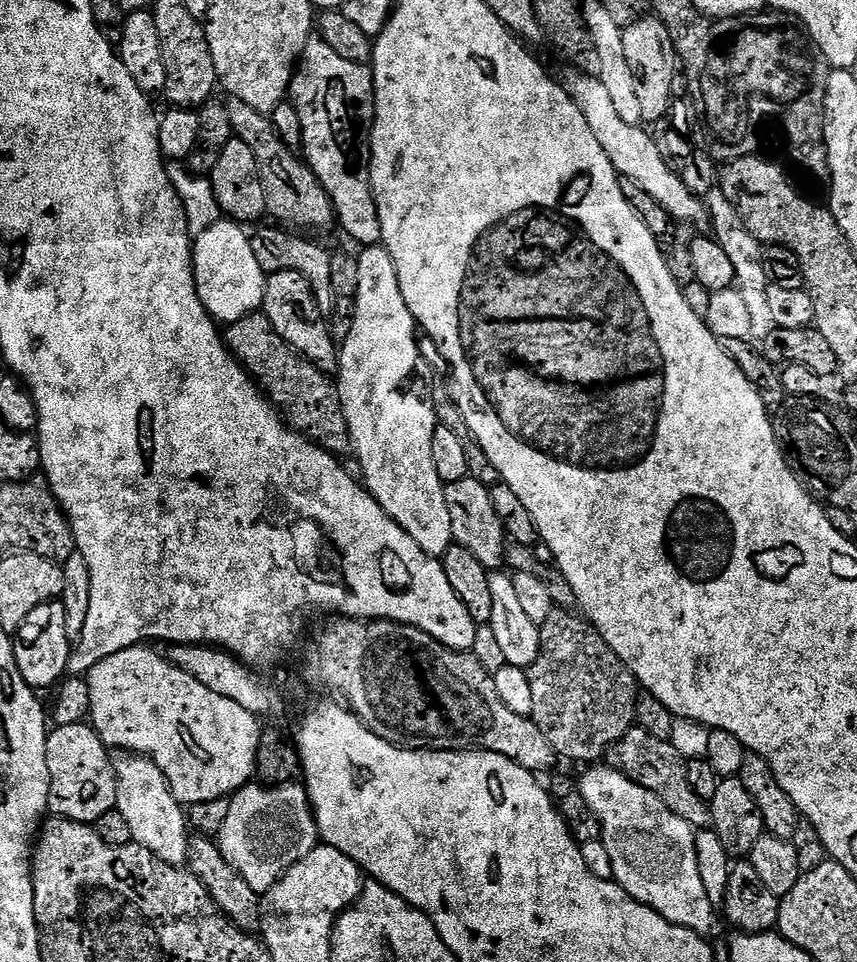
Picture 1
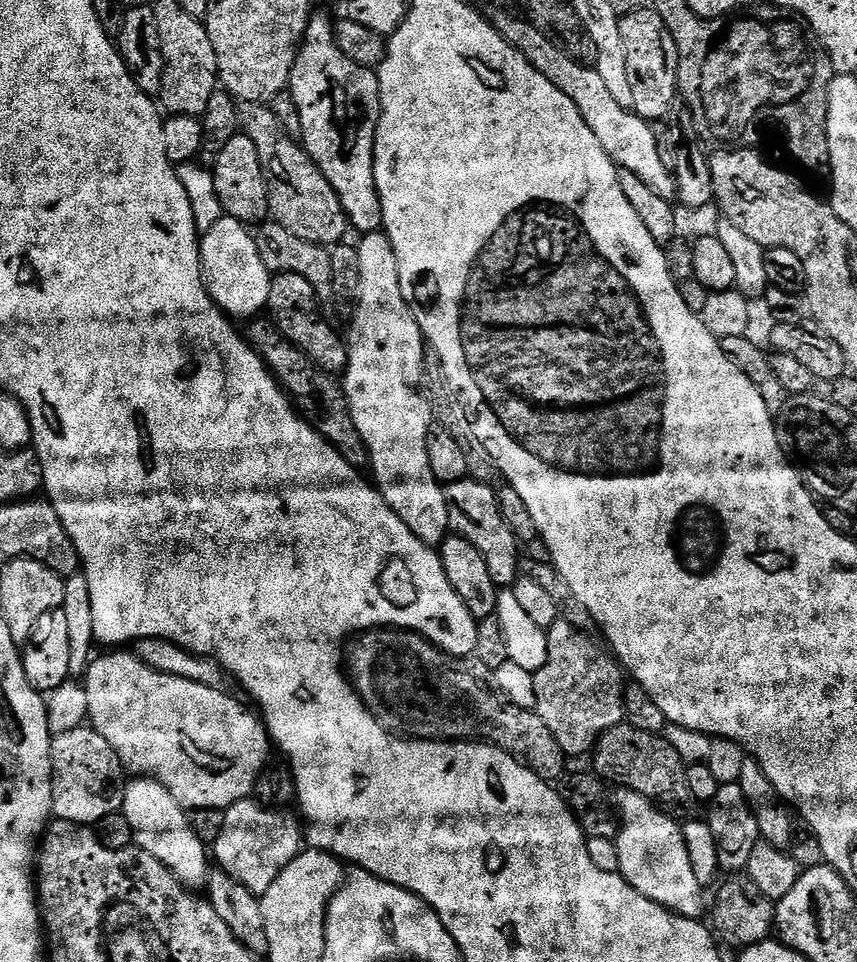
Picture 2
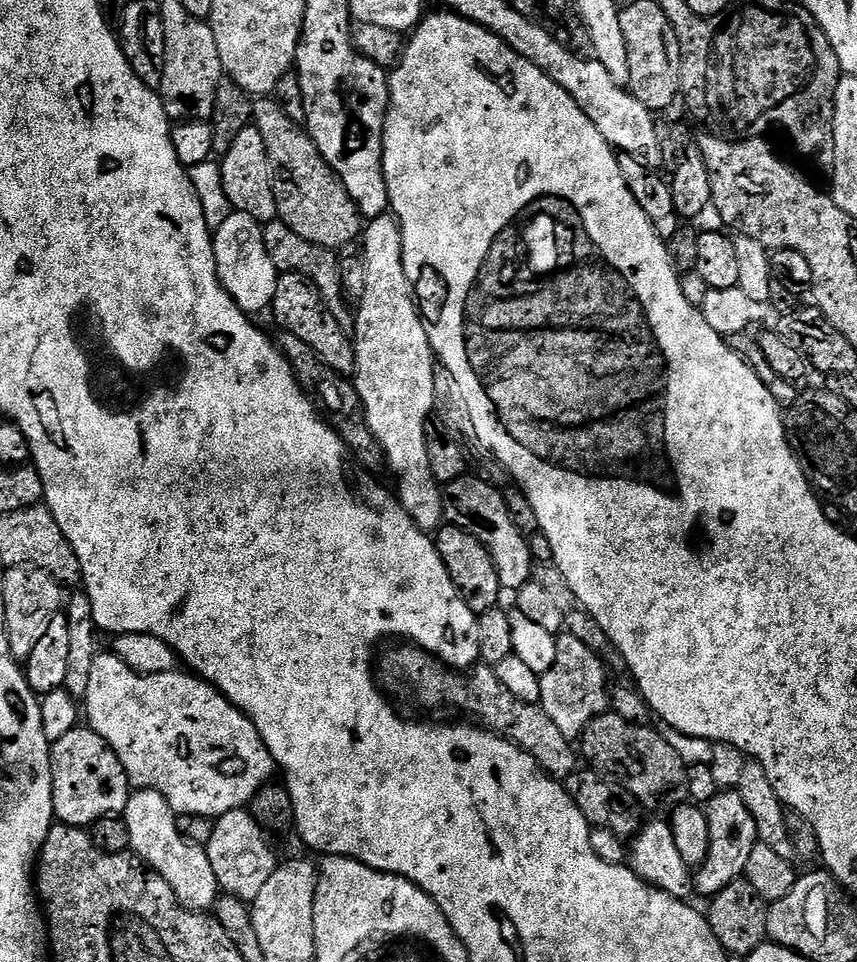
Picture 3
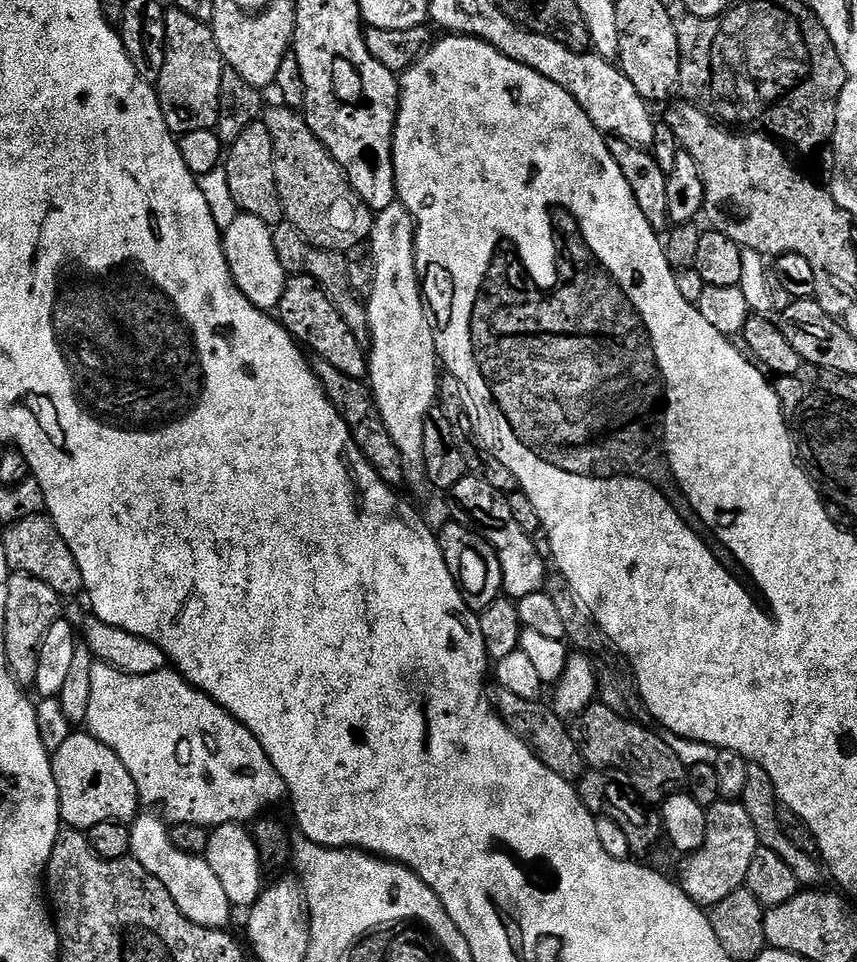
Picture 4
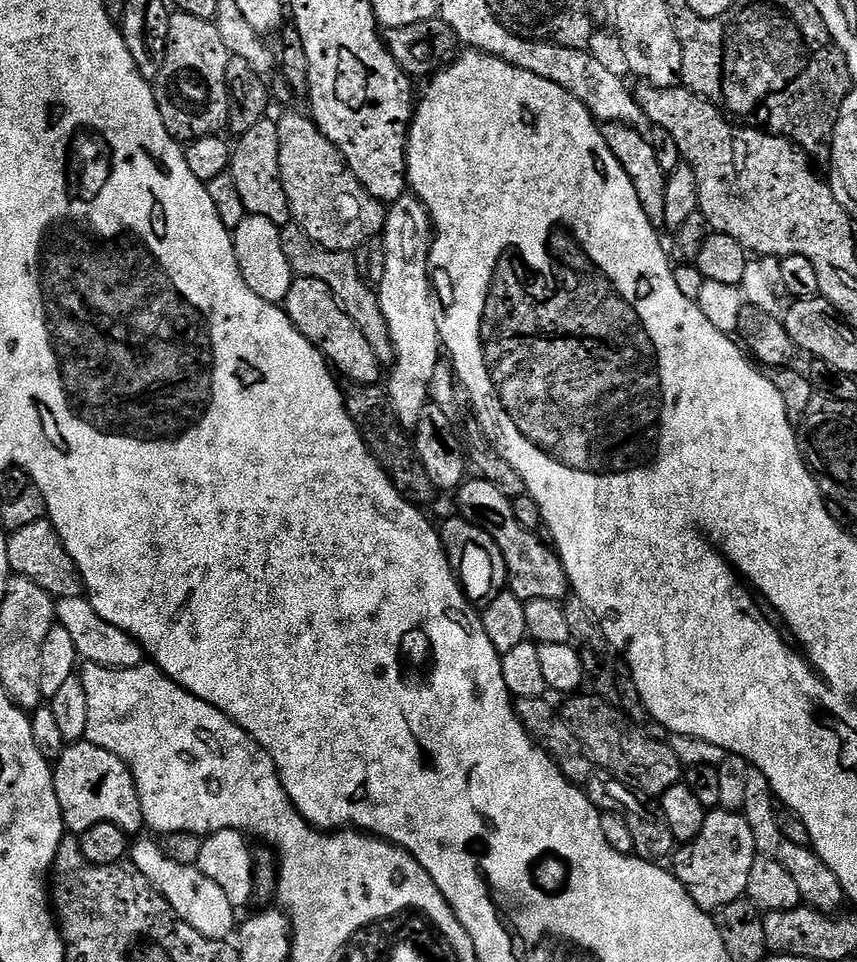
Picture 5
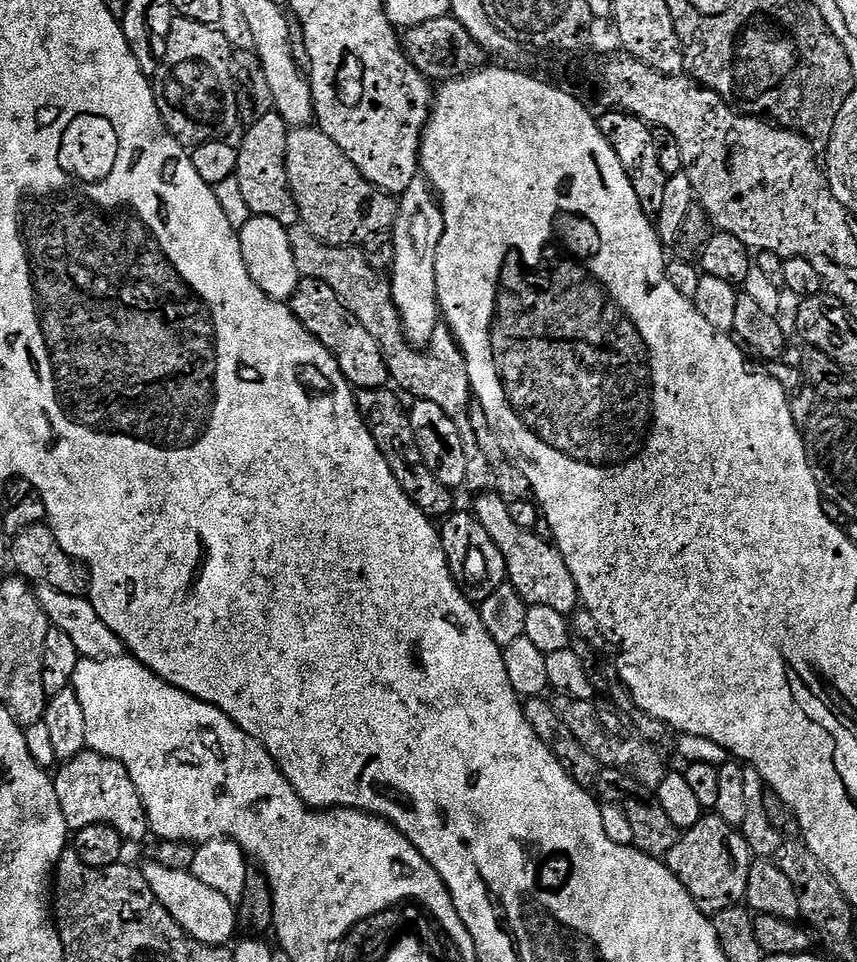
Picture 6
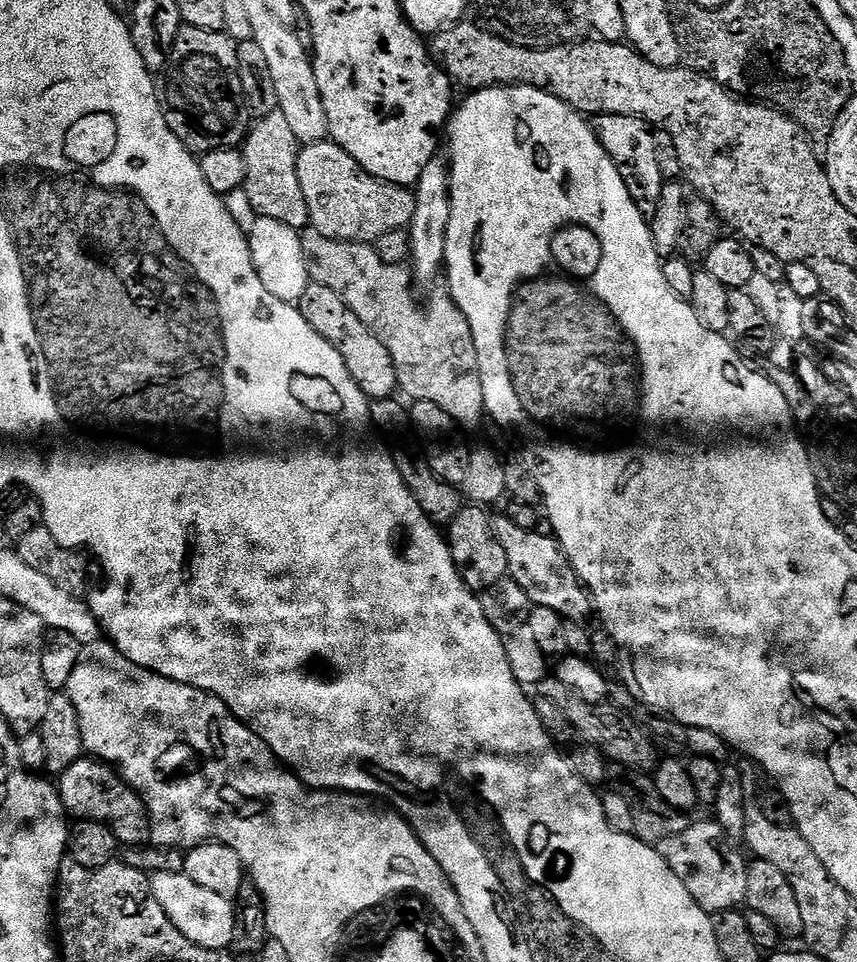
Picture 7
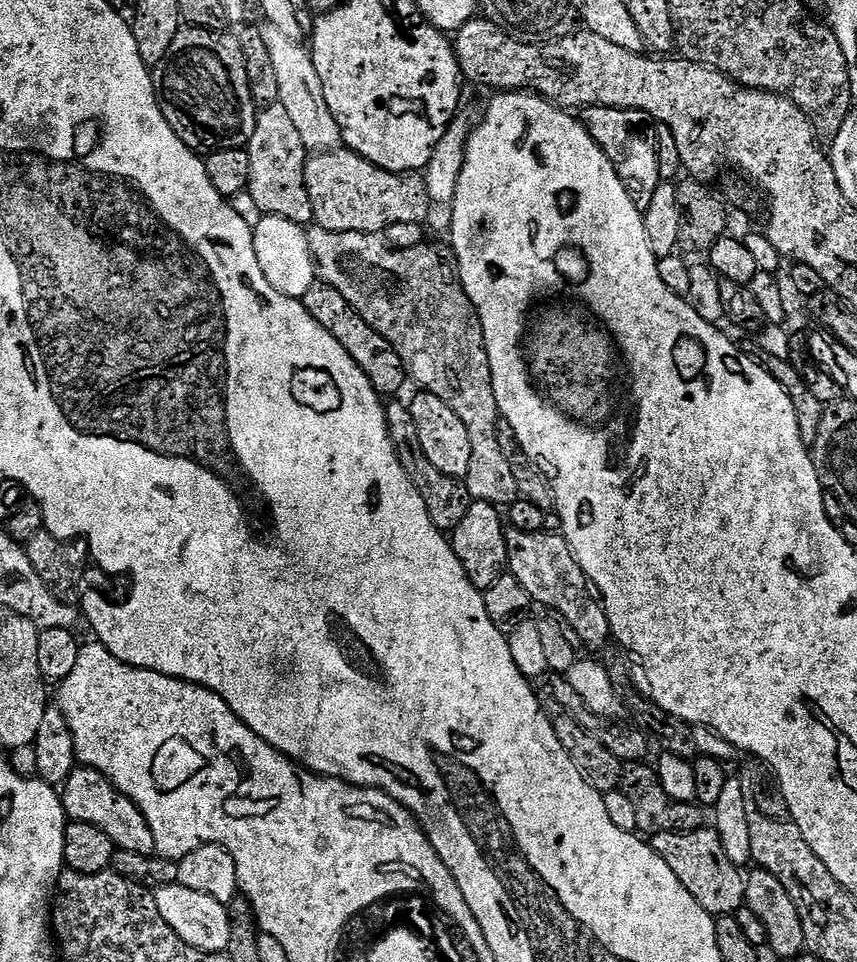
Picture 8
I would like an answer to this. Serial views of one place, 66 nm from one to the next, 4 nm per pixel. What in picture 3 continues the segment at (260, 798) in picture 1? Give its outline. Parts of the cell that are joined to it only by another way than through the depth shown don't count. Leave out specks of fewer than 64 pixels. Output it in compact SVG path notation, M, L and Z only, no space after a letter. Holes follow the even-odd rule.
M239 808L215 817L214 834L210 834L206 851L210 858L210 866L214 866L214 878L218 878L223 895L233 896L245 902L258 898L278 863L278 857L272 853L268 843L269 837L252 817L251 811Z

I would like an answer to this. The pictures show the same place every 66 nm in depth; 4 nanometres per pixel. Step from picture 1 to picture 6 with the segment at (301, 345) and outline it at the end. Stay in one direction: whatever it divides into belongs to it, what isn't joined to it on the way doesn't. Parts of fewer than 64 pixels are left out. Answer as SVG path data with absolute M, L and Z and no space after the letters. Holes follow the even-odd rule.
M301 279L292 295L290 307L294 318L298 318L302 327L319 344L326 346L326 350L338 362L342 374L348 379L353 389L374 390L389 387L390 377L386 358L382 354L378 342L374 342L373 336L366 331L366 326L362 326L362 322L358 322L358 318L354 318L354 314L350 314L350 310L346 310L346 306L340 301L338 294L334 294L334 290L330 290L330 286L326 286L326 282Z

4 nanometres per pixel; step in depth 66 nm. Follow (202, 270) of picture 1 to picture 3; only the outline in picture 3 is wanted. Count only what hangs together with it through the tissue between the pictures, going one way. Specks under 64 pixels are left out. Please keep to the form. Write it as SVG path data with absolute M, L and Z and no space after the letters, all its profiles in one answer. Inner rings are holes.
M233 211L222 226L214 230L212 237L214 258L220 285L234 298L241 310L255 314L271 309L274 290L276 289L277 270L274 262L270 262L270 254L266 254L264 230L260 223L250 214Z

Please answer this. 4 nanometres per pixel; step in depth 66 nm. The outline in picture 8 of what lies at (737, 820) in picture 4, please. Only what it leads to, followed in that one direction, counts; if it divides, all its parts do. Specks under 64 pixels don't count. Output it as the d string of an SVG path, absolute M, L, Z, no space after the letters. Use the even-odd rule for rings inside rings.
M705 826L693 832L657 832L651 837L653 850L674 870L674 875L686 890L712 917L731 916L744 907L744 881L741 869L722 850L715 827Z

